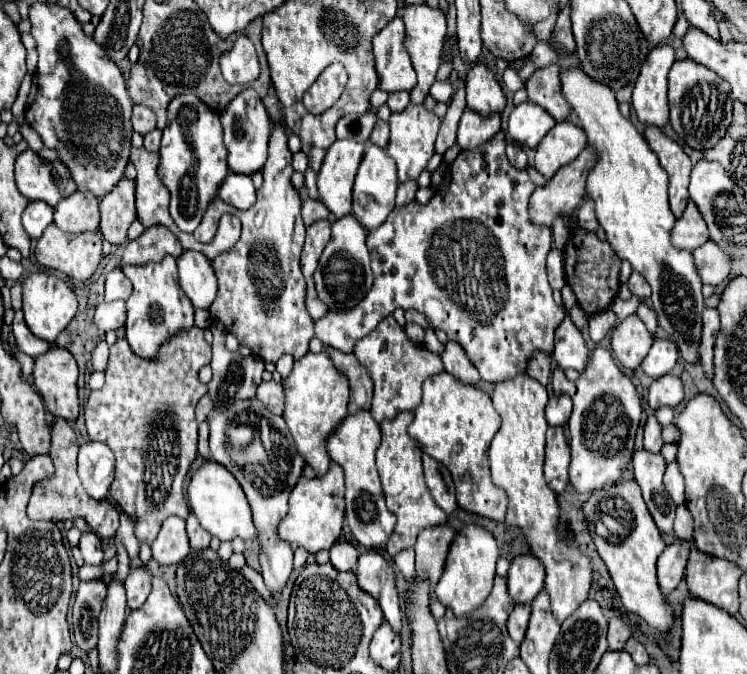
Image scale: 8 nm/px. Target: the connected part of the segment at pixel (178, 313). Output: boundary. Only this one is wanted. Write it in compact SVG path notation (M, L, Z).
M163 257L161 261L149 261L143 265L121 265L121 269L133 283L133 293L127 299L125 337L137 355L145 359L155 357L157 347L167 341L167 337L193 325L193 305L189 297L185 297L181 285L177 285L177 265L173 257Z

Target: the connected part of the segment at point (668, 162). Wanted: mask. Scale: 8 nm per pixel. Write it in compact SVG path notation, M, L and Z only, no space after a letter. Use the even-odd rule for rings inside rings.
M649 125L645 129L645 139L649 143L649 147L657 153L661 167L667 171L669 175L669 203L671 203L671 211L675 217L681 217L687 201L689 201L689 175L693 169L693 163L689 159L689 155L683 151L683 147L673 141L671 137L667 137L659 127Z

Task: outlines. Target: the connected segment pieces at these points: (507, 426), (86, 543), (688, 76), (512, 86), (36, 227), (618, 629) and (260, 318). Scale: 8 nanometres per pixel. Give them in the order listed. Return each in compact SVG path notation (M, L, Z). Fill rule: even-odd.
M519 373L513 379L505 379L495 383L491 393L493 407L501 415L503 423L497 435L491 441L489 449L489 465L493 483L499 485L507 497L507 523L523 529L533 547L533 553L545 565L545 589L551 601L553 617L563 623L589 595L591 589L591 561L581 555L579 549L573 549L559 541L557 533L553 533L559 517L555 493L543 479L543 453L545 453L545 431L549 429L545 421L545 405L549 401L547 389L527 373Z
M83 533L81 541L79 541L79 549L81 549L83 561L87 565L101 565L103 563L103 545L101 545L99 537L95 537L91 533Z
M675 61L669 71L669 113L675 133L693 149L713 147L731 123L729 83L711 69L691 61Z
M507 68L503 73L503 81L507 86L507 89L512 92L516 92L517 89L522 89L525 87L525 83L519 81L519 77L517 77L517 73L512 68Z
M31 201L23 213L23 227L31 239L41 237L41 233L53 223L53 207L45 201Z
M617 617L609 621L609 631L607 631L607 643L611 651L621 651L625 641L631 637L631 629Z
M273 123L271 139L269 139L269 159L263 167L265 181L261 189L257 189L255 205L251 209L241 211L241 209L233 209L231 205L225 205L225 201L219 201L219 197L215 197L209 203L199 227L193 233L193 237L199 241L213 239L219 217L227 213L227 209L231 209L231 213L241 219L243 231L241 231L241 239L237 241L237 245L231 251L221 253L219 257L213 259L213 269L219 281L219 291L217 291L215 301L209 305L209 313L211 313L211 319L223 323L225 331L233 333L241 345L251 347L253 355L257 355L263 361L271 361L271 363L277 363L287 353L293 355L295 359L301 359L309 351L309 341L313 339L313 319L309 317L305 309L305 279L303 279L301 265L299 265L303 239L305 239L305 225L301 221L301 197L299 197L299 191L291 183L295 169L291 167L293 153L287 143L289 143L287 125Z

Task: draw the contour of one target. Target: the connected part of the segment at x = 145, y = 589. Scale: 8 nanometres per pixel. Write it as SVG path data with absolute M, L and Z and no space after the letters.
M133 567L125 579L125 591L127 591L127 605L131 609L137 609L145 603L145 599L151 593L153 575L147 567Z

